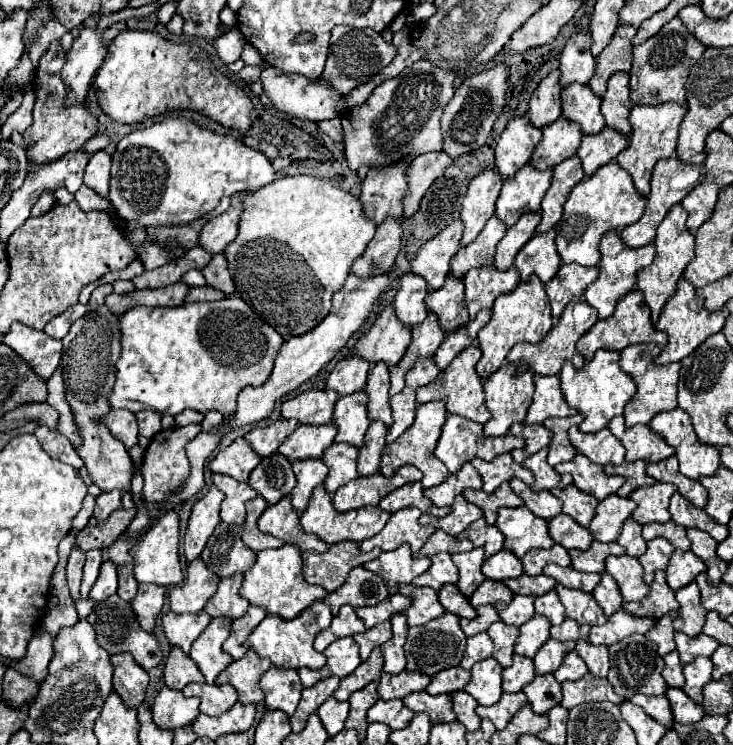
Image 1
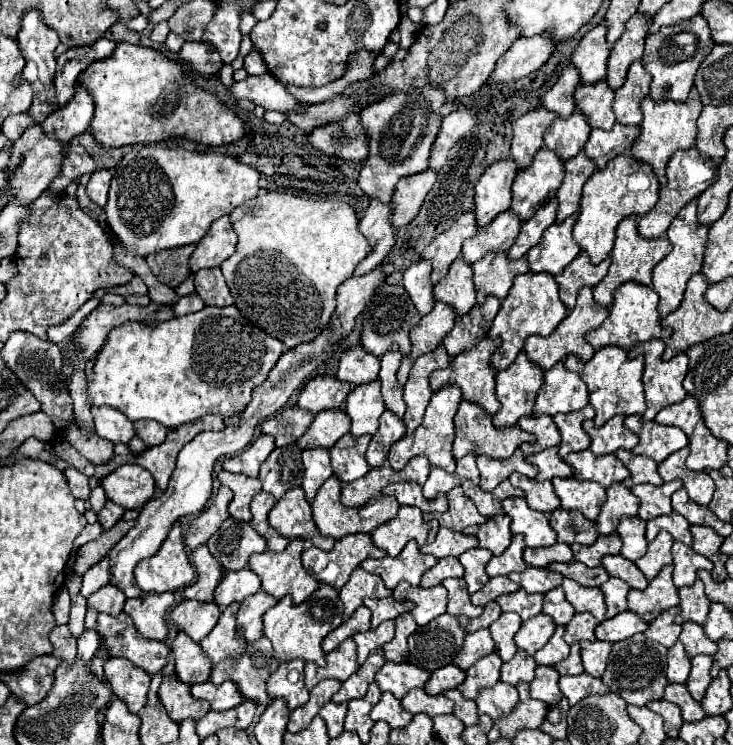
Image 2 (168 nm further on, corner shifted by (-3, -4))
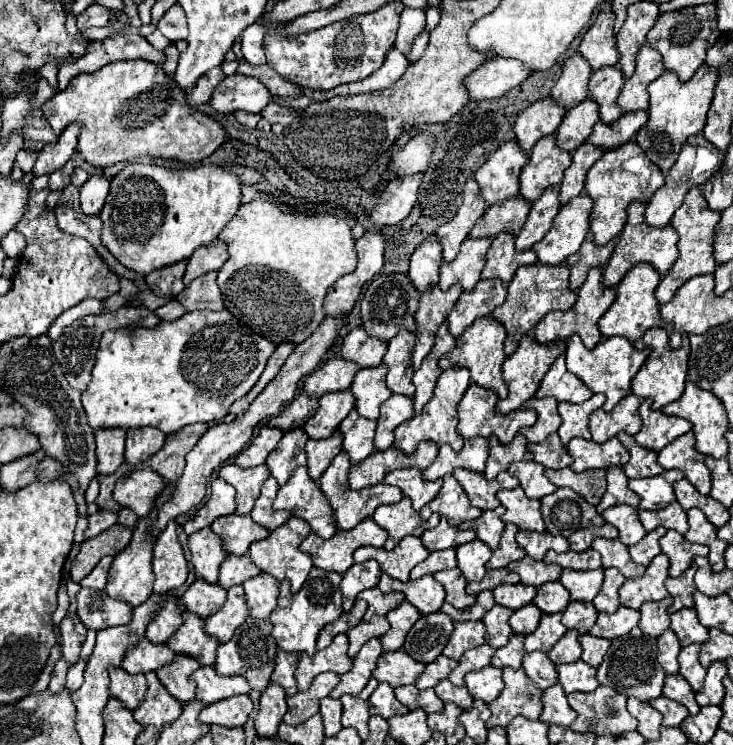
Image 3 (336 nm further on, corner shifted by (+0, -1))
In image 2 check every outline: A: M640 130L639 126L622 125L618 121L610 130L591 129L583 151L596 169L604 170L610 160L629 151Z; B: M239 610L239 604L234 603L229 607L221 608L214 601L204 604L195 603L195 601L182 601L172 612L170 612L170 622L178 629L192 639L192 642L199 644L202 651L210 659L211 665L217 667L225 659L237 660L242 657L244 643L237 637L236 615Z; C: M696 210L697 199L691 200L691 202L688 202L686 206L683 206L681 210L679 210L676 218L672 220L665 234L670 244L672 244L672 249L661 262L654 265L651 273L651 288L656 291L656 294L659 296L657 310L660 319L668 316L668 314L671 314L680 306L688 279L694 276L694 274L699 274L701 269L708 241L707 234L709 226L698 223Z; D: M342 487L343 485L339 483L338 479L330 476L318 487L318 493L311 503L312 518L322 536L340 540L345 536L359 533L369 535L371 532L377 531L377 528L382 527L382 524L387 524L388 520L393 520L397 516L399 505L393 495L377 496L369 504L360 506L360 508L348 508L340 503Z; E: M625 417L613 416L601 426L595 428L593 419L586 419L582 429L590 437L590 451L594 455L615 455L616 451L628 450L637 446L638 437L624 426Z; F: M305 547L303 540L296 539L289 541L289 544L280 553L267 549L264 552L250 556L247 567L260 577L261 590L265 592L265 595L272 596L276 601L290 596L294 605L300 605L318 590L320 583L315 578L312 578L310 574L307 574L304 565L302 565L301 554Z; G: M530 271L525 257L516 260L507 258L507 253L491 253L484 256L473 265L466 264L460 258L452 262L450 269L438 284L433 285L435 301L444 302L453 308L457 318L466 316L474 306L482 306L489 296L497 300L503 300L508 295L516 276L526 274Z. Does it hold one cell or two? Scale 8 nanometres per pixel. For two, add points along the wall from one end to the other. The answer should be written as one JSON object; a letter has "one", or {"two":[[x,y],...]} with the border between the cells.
{"A":"one","B":{"two":[[221,611],[215,624],[199,643]]},"C":"one","D":"one","E":"one","F":"one","G":{"two":[[471,265],[470,270],[472,272],[477,304]]}}

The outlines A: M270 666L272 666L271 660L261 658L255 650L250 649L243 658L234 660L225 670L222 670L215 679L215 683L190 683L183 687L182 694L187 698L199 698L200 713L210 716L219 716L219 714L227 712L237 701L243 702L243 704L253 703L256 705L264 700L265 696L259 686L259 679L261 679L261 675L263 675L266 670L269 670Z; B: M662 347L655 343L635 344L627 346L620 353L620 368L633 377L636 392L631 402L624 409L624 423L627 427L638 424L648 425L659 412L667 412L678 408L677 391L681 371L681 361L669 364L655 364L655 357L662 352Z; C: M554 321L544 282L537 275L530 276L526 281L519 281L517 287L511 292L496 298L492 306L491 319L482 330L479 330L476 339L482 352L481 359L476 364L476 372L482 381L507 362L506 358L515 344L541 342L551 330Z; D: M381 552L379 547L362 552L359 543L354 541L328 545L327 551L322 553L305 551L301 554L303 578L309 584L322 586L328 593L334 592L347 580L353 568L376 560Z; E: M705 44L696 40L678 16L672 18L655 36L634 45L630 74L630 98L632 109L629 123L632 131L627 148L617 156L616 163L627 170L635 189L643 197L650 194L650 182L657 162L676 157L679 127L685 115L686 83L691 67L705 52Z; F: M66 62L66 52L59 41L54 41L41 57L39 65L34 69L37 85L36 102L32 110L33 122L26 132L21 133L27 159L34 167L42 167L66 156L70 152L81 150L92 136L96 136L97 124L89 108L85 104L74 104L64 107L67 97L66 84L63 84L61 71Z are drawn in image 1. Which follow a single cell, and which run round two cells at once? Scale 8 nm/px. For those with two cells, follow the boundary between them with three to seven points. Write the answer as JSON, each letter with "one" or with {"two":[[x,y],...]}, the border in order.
{"A":{"two":[[214,683],[228,683],[235,690],[238,700]]},"B":"one","C":"one","D":"one","E":{"two":[[632,105],[637,103],[654,105],[671,101],[685,106]]},"F":"one"}

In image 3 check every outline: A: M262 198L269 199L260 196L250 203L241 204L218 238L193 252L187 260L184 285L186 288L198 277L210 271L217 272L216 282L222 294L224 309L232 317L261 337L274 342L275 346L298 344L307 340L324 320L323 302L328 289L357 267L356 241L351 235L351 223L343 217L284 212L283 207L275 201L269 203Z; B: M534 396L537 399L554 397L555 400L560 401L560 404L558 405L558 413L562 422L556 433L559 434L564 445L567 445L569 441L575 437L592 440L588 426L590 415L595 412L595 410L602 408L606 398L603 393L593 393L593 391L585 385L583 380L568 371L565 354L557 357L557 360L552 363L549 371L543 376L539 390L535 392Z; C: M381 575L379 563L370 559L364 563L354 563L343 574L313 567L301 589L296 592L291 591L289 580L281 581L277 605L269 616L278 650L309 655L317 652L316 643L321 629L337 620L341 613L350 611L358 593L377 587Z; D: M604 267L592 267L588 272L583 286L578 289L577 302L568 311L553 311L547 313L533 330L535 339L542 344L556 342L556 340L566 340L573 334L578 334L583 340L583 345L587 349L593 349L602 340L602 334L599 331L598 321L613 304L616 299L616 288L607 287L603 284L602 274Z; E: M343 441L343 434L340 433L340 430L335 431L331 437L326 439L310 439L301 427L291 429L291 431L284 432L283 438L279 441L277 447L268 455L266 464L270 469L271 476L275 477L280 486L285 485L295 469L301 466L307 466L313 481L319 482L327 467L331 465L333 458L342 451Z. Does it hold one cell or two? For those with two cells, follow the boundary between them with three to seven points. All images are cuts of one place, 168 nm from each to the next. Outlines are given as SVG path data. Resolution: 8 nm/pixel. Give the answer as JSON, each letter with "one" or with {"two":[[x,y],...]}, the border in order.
{"A":{"two":[[218,237],[226,246],[228,257],[217,272]]},"B":{"two":[[594,394],[581,402],[560,402]]},"C":{"two":[[342,574],[339,588],[341,592],[341,608],[344,611]]},"D":"one","E":{"two":[[309,437],[304,447],[306,465]]}}

